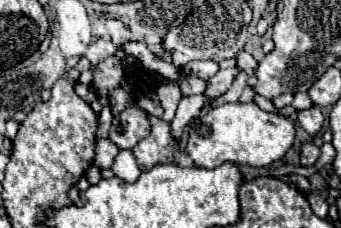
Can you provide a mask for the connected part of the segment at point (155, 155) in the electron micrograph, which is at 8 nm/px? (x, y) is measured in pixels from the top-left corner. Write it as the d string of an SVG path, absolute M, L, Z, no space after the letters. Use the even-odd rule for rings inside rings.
M147 115L151 121L151 135L132 149L137 163L151 169L157 163L173 163L177 151L177 139L171 135L171 125L159 117Z

